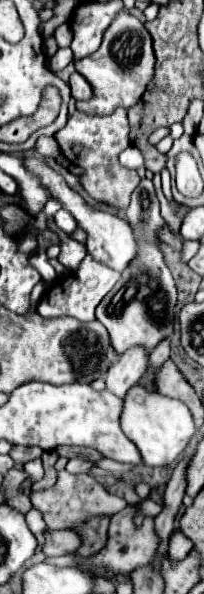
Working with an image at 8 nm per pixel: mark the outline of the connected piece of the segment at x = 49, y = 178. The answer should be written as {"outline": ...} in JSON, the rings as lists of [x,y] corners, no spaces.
{"outline":[[[30,157],[30,159],[26,159],[24,163],[26,163],[26,167],[28,167],[30,171],[34,171],[34,173],[40,177],[42,185],[52,193],[52,197],[54,197],[54,199],[60,199],[62,205],[64,205],[64,209],[70,211],[72,215],[76,215],[78,227],[82,227],[82,229],[88,233],[88,239],[86,239],[88,253],[90,253],[96,261],[102,261],[102,263],[106,263],[108,267],[112,267],[112,269],[116,269],[116,271],[124,271],[124,269],[136,259],[136,255],[138,255],[138,243],[136,243],[136,237],[134,237],[134,233],[132,233],[132,229],[130,229],[130,225],[128,225],[126,221],[122,221],[122,219],[116,217],[116,215],[110,215],[110,213],[106,213],[106,211],[92,209],[74,189],[70,189],[70,187],[66,185],[64,177],[62,177],[60,173],[52,171],[44,161]]]}

